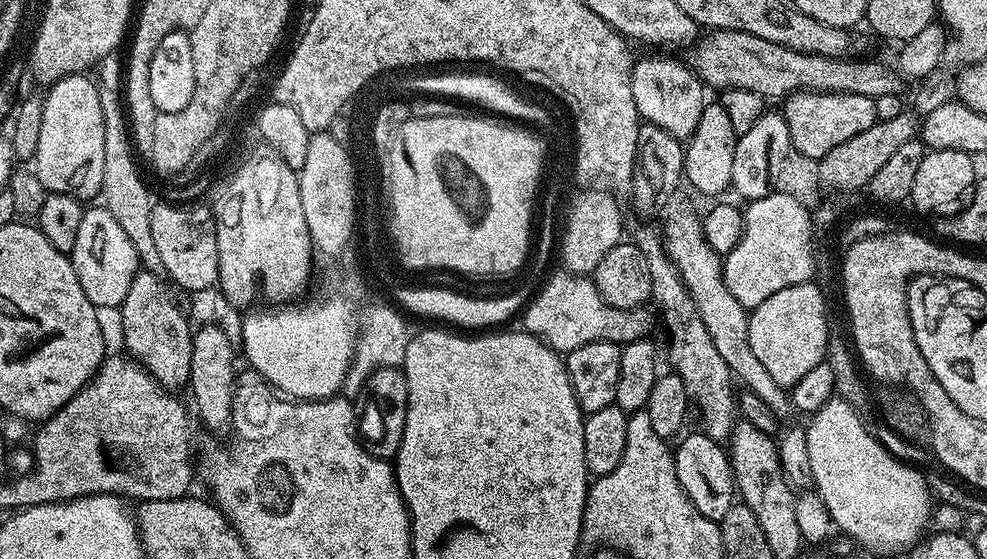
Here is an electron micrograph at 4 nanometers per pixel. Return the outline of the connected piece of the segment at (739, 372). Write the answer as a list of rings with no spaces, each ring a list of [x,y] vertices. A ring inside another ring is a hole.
[[[676,216],[662,228],[662,239],[664,251],[680,272],[682,282],[690,298],[694,298],[694,306],[710,338],[714,338],[718,354],[722,354],[722,362],[726,362],[733,377],[739,383],[741,380],[747,391],[758,394],[758,398],[762,398],[762,402],[777,418],[784,418],[790,412],[789,393],[778,382],[774,382],[774,378],[770,378],[770,373],[763,368],[762,362],[754,358],[754,350],[750,350],[749,309],[744,308],[742,302],[738,302],[738,298],[730,294],[730,290],[726,290],[722,258],[706,242],[701,221],[697,217],[695,220],[692,216]]]

